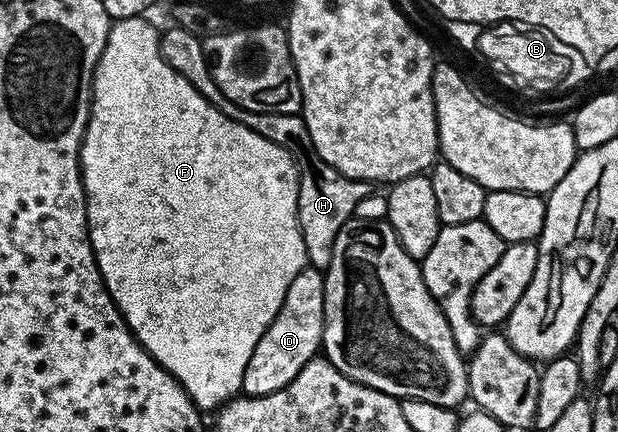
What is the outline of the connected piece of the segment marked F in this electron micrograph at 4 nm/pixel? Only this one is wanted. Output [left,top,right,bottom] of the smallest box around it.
[81,16,305,410]

